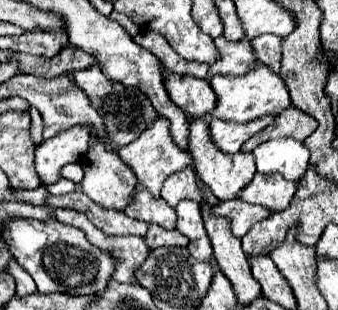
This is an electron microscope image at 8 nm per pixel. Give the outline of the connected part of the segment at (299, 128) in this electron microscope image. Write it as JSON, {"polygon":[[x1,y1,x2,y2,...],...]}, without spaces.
{"polygon":[[289,106,287,110,277,114,273,124,269,124,265,130,261,130,253,138,249,138,241,150,243,152,253,152,259,144,263,144,267,140,273,140,273,138,285,138,285,136,291,136,291,138,303,142,309,134,315,132,315,128,317,128,315,118,311,118,309,114]]}

